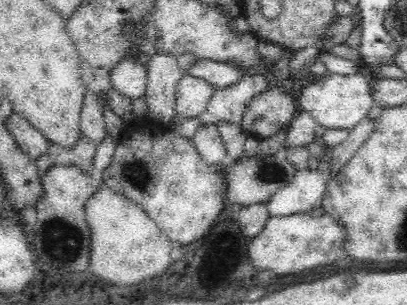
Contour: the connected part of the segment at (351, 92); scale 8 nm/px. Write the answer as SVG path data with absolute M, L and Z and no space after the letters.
M320 71L298 98L301 110L312 116L317 124L329 128L354 128L361 120L368 118L374 104L371 83L373 78L363 74L332 75Z

